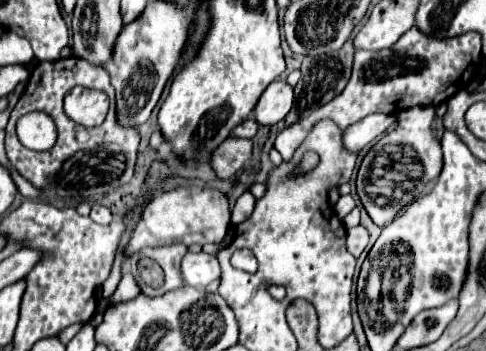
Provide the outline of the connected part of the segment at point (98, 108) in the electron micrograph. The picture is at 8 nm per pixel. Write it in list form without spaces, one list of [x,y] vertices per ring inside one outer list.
[[[76,86],[64,96],[64,112],[84,128],[100,126],[108,114],[108,96],[102,90]]]

